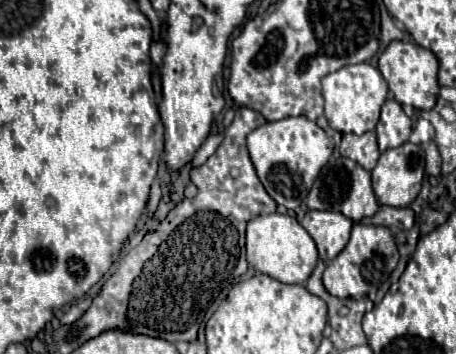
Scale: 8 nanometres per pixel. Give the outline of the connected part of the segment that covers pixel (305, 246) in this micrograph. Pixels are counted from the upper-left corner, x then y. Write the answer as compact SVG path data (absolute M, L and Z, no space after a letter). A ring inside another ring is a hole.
M279 213L259 215L247 223L247 261L281 283L303 283L315 269L317 247L297 219Z

